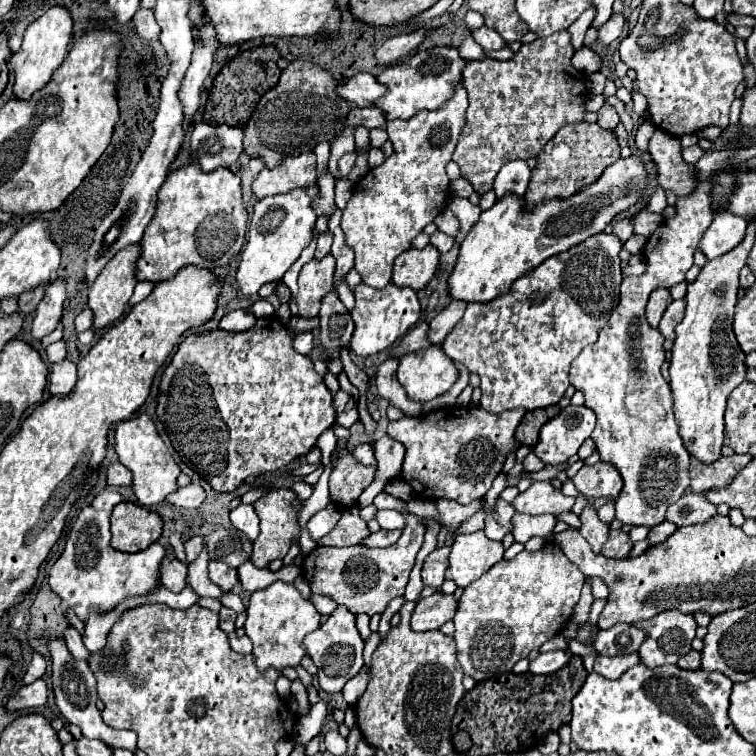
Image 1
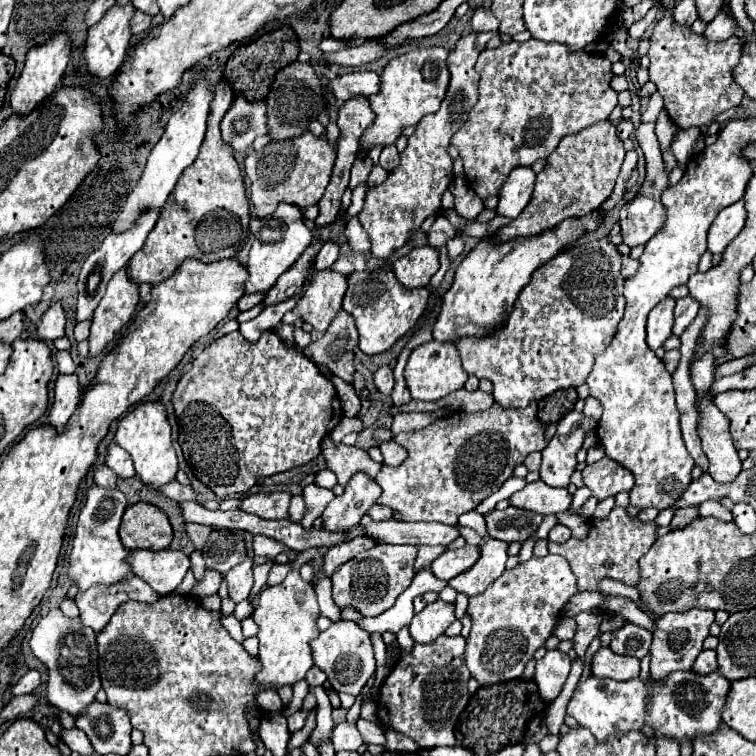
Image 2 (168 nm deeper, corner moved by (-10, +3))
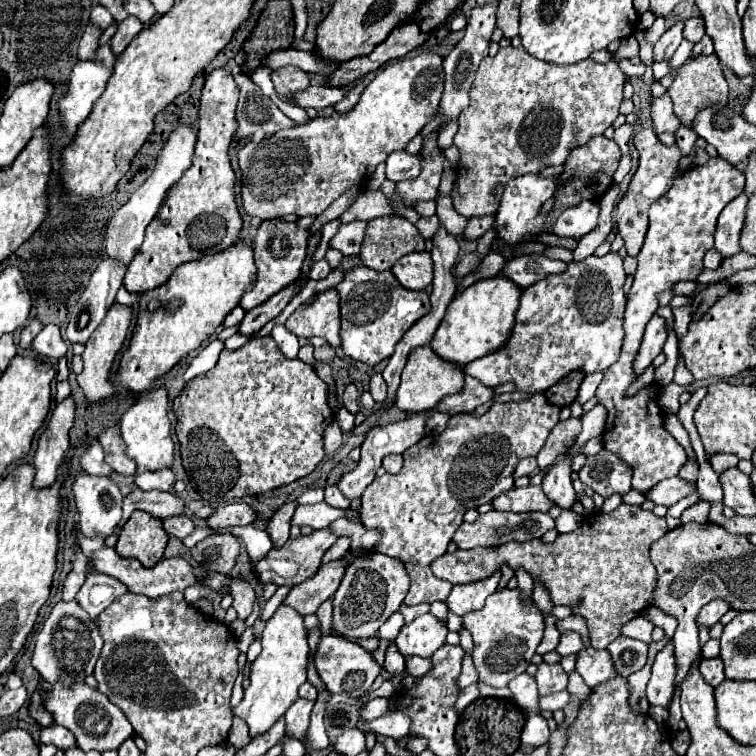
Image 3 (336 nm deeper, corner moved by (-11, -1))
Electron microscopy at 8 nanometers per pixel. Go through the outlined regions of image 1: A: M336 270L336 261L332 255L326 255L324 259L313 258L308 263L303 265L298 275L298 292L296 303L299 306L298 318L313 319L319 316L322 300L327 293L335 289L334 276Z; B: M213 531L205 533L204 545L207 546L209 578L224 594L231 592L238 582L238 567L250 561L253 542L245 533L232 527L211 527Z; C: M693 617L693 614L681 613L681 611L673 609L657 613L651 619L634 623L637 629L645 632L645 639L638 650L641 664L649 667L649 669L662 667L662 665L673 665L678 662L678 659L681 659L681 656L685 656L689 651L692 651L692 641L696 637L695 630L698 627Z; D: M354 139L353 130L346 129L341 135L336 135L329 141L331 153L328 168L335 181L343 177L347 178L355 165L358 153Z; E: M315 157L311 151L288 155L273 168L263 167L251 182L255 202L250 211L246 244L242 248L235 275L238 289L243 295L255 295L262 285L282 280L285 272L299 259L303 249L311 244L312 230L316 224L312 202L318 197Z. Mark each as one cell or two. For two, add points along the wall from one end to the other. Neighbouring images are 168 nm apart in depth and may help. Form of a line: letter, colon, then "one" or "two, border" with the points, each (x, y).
A: one
B: two, border (210, 560), (217, 559), (236, 569)
C: one
D: two, border (355, 152), (346, 152), (337, 161), (337, 171), (342, 177)
E: two, border (315, 186), (292, 188), (286, 192), (270, 194), (255, 200)

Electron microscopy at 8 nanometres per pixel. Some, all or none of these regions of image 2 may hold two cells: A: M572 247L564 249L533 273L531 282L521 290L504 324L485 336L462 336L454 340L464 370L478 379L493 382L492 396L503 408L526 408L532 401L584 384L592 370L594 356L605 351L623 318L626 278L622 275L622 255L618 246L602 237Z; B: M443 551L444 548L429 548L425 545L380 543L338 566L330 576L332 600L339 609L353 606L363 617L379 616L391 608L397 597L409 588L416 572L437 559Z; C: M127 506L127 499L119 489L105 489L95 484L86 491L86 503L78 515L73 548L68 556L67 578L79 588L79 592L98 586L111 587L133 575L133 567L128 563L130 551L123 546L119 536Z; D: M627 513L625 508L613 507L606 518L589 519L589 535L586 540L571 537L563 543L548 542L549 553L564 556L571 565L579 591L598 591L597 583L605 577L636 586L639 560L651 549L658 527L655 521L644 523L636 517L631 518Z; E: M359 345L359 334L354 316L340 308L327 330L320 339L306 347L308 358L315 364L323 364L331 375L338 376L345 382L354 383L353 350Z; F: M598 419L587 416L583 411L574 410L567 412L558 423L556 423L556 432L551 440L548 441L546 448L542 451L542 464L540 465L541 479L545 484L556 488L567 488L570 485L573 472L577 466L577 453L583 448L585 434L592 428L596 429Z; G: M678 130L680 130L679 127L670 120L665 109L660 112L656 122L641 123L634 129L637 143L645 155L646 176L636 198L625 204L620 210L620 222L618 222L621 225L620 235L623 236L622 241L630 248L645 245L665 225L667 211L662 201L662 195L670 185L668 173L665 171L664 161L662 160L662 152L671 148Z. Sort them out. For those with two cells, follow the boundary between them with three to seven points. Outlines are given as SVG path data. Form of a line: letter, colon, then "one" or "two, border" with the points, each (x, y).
A: one
B: two, border (418, 545), (417, 557), (414, 562), (414, 567), (417, 571)
C: one
D: one
E: one
F: one
G: two, border (654, 123), (653, 129), (659, 148), (662, 151)

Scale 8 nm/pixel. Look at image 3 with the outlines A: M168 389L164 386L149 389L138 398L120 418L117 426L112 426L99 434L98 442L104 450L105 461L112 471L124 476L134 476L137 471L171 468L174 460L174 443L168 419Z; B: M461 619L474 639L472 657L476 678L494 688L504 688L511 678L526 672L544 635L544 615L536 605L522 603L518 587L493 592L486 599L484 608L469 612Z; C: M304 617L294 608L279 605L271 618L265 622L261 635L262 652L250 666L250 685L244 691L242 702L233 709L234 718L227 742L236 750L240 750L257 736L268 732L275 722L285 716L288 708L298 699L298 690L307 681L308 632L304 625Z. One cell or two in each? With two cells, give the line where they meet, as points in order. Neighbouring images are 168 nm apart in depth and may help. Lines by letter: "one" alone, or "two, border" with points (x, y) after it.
A: two, border (119, 425), (125, 452), (135, 462), (137, 470)
B: one
C: two, border (235, 715), (247, 725), (247, 731), (251, 740)

